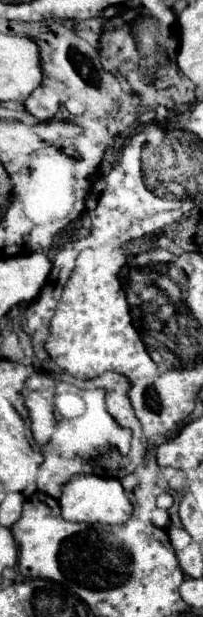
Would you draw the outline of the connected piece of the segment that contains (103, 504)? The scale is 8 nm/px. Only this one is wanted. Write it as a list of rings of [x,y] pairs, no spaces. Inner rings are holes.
[[[76,475],[68,483],[64,483],[60,495],[60,509],[66,521],[86,521],[86,523],[106,523],[106,525],[124,523],[134,511],[118,479],[96,477],[96,475]]]

